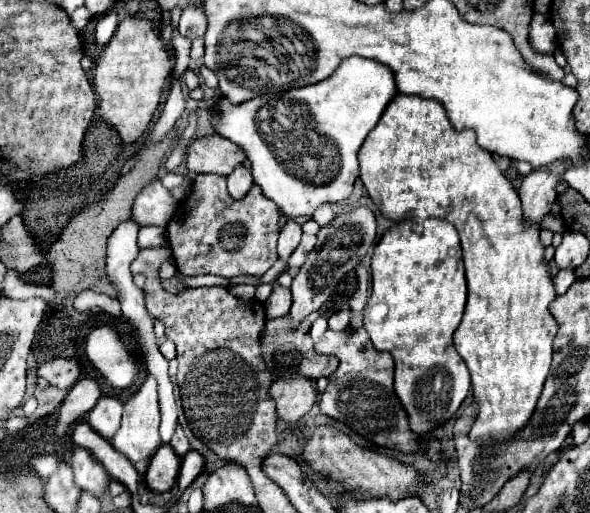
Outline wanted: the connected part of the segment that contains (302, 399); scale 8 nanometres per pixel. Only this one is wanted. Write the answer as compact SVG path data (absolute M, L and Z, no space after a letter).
M301 374L291 380L275 380L269 388L269 394L277 402L279 418L287 422L297 422L301 416L305 416L319 396L313 380L303 378Z

